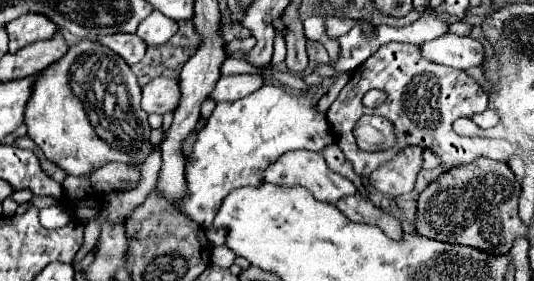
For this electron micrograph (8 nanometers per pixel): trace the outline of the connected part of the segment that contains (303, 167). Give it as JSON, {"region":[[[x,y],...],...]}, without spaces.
{"region":[[[294,150],[294,152],[282,154],[278,158],[278,162],[274,162],[266,168],[262,178],[264,178],[264,182],[282,184],[282,186],[304,186],[314,198],[318,198],[320,202],[328,202],[328,204],[336,204],[338,198],[358,192],[356,186],[348,178],[340,176],[338,172],[332,172],[326,166],[326,160],[320,152],[310,152],[310,150]]]}

